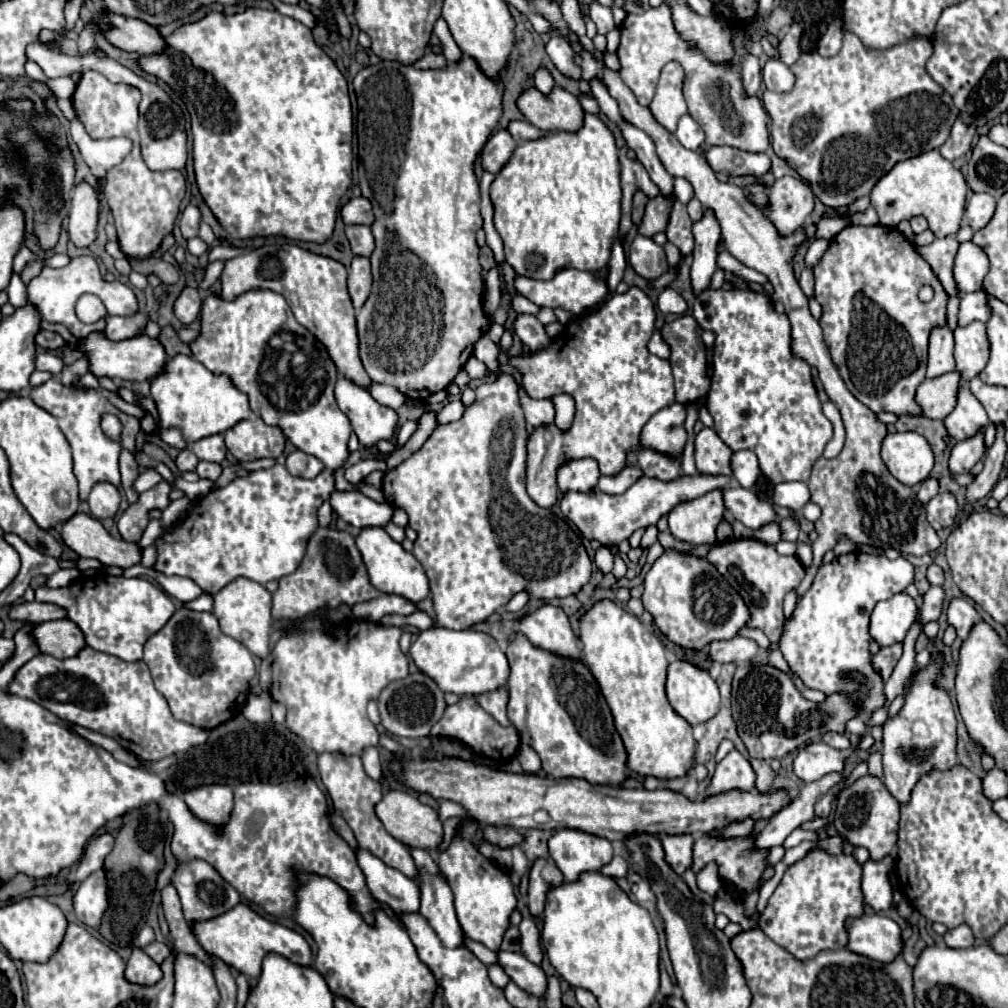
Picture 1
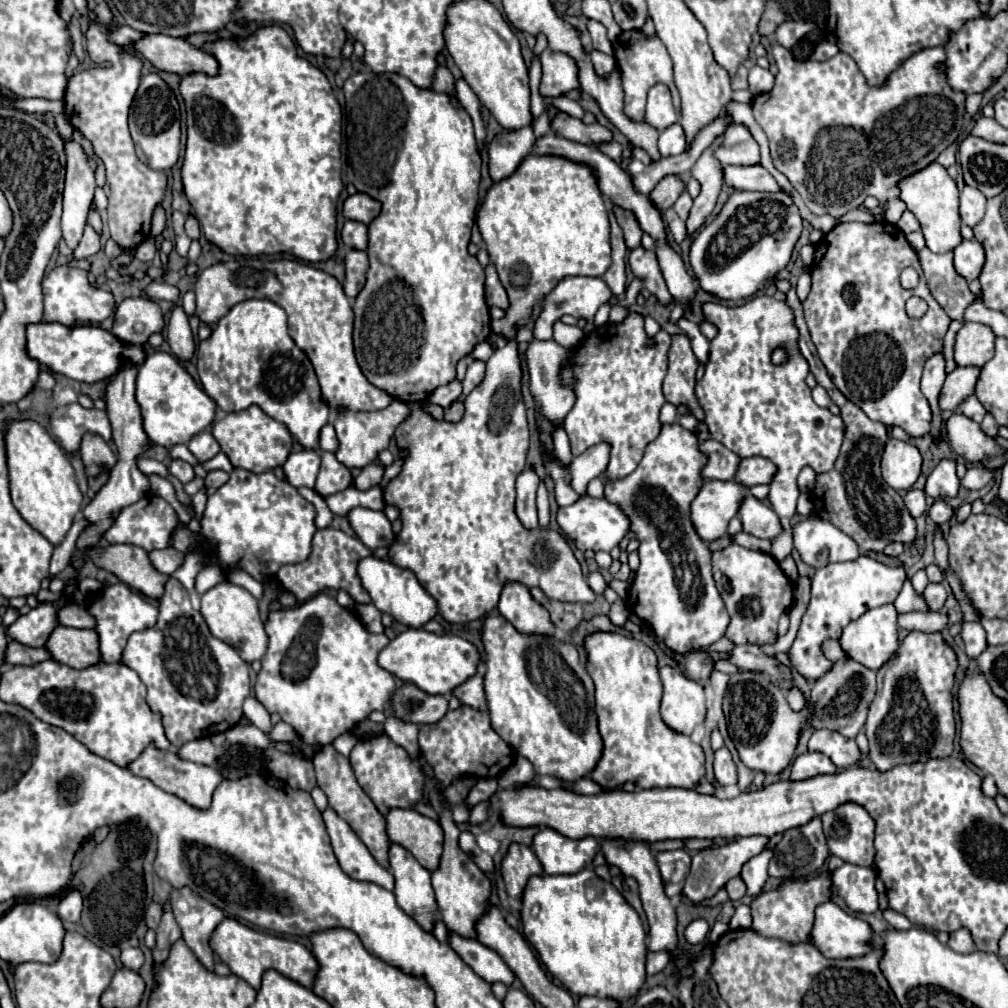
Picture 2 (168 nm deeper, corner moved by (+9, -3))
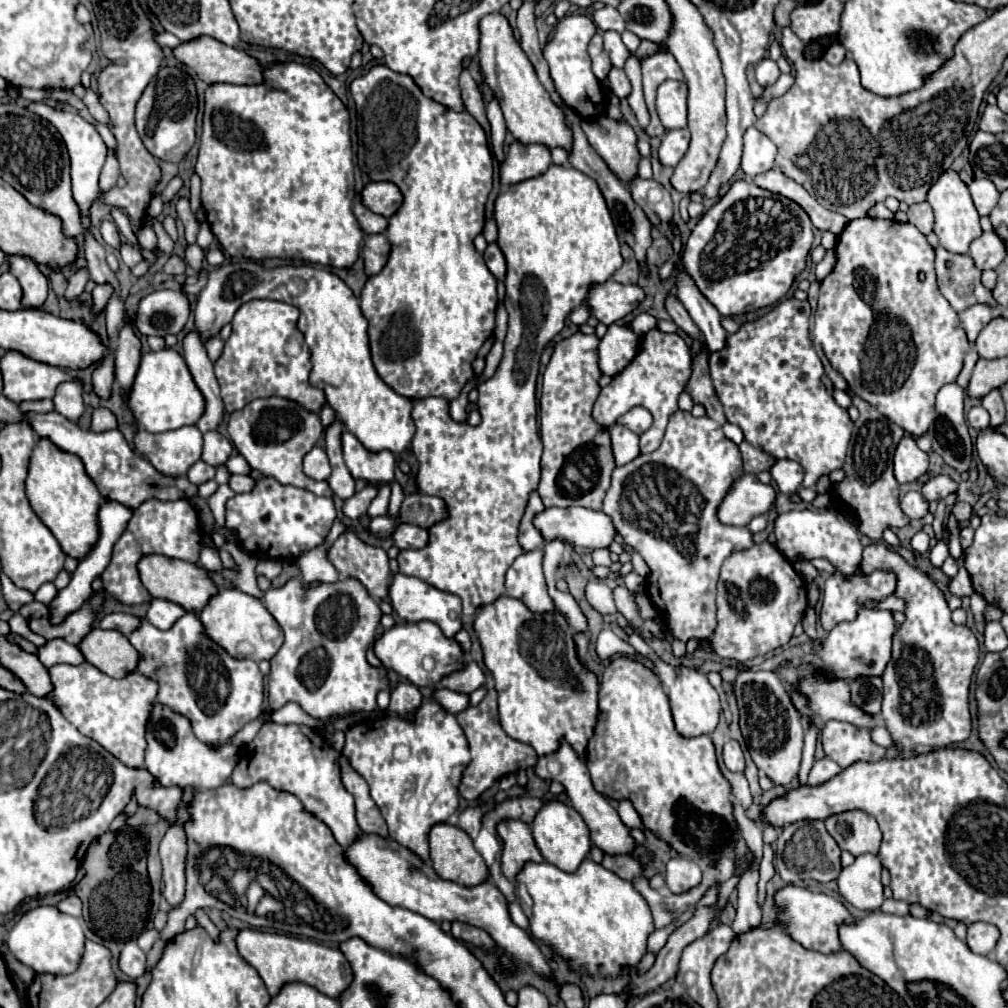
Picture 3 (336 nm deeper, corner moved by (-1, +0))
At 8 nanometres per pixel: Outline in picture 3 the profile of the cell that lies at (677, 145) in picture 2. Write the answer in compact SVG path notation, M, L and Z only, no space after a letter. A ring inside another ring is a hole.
M676 129L676 131L668 131L662 139L660 145L660 163L664 167L676 167L680 163L680 159L684 157L686 149L688 149L688 141L690 141L690 131L688 129Z

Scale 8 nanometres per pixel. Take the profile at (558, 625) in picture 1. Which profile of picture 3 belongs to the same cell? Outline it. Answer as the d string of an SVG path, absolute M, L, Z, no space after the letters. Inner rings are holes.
M542 547L522 553L508 567L504 577L506 595L524 601L528 609L534 609L534 613L552 611L554 607L542 575L542 557L544 557Z

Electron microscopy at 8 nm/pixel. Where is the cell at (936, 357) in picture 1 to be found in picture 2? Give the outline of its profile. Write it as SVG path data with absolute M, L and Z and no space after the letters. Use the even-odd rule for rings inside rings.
M942 352L932 354L932 356L926 360L926 364L924 364L924 372L922 372L922 392L924 392L924 396L928 398L928 402L930 402L930 406L932 406L934 418L932 418L932 430L930 430L930 432L936 436L936 440L938 440L938 436L940 436L940 422L942 422L942 418L940 418L940 408L938 408L938 394L940 394L940 388L942 388L942 384L944 384L944 378L946 378L946 360L944 360L944 354L942 354Z

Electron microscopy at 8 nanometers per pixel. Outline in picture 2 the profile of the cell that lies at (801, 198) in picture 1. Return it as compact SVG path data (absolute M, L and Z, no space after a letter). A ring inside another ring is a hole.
M736 192L718 218L692 238L690 266L702 290L722 300L748 298L766 288L774 274L788 264L800 232L800 212L786 192Z

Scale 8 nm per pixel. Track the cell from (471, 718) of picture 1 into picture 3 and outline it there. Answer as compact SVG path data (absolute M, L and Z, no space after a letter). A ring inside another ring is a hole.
M490 687L488 693L486 693L486 697L478 705L468 707L466 711L462 711L462 713L456 715L458 717L458 723L462 725L462 729L464 729L466 737L468 737L470 753L472 753L472 761L466 767L464 777L462 777L462 783L460 783L460 795L464 799L468 799L468 801L478 799L500 777L504 777L508 773L516 773L520 767L522 769L528 769L528 767L536 765L536 759L538 759L536 751L528 743L516 741L516 739L512 739L512 737L506 735L506 731L500 725L496 699L498 699L498 695Z

